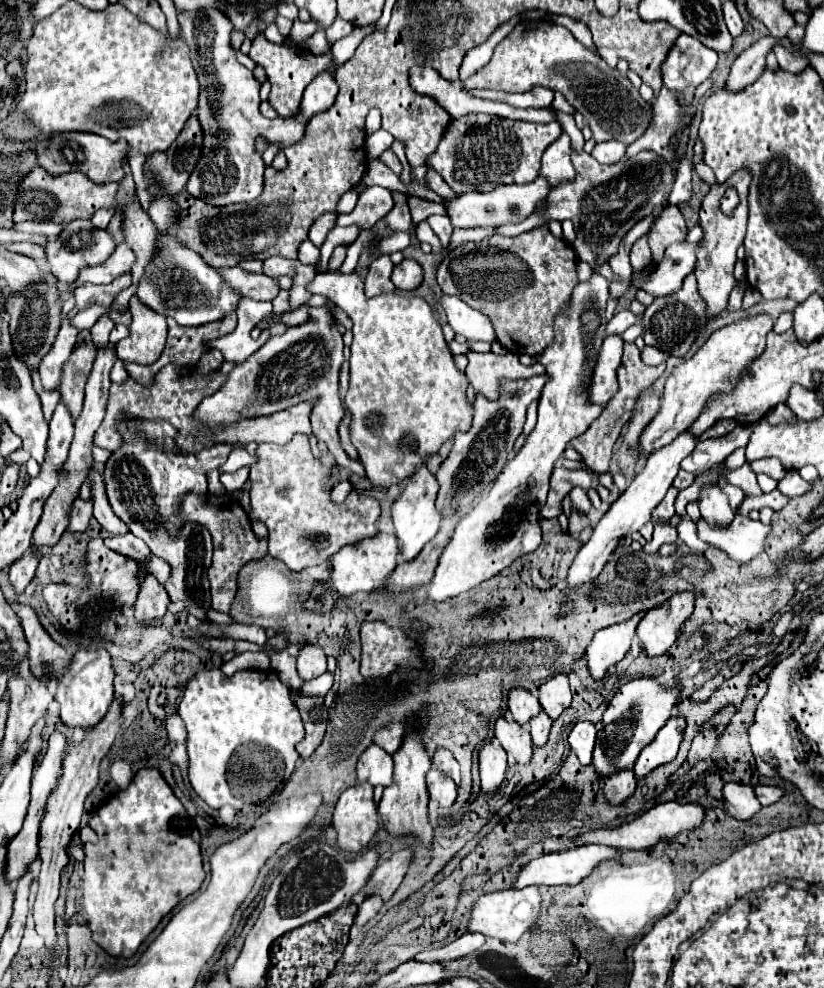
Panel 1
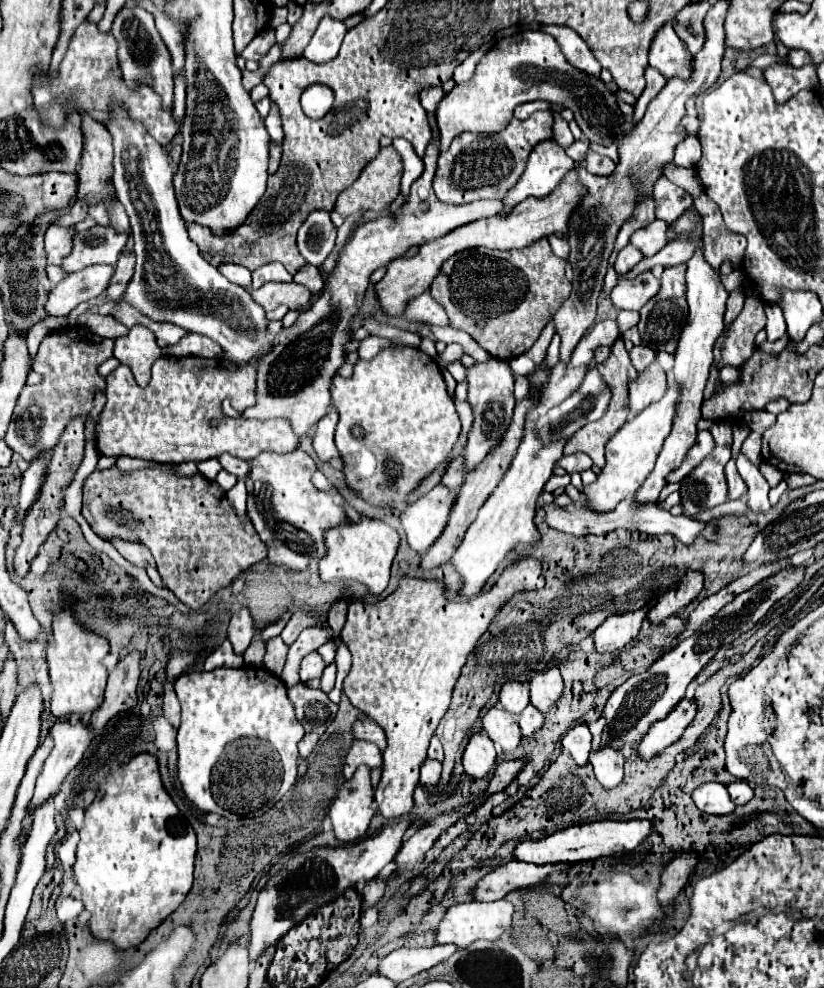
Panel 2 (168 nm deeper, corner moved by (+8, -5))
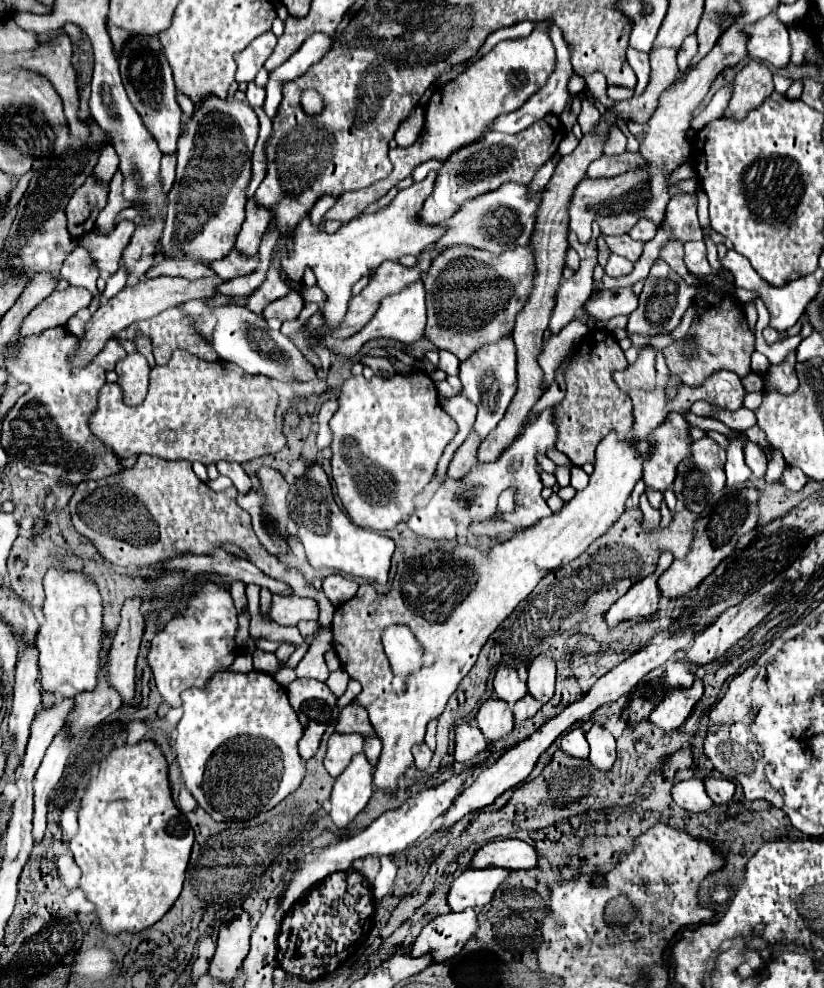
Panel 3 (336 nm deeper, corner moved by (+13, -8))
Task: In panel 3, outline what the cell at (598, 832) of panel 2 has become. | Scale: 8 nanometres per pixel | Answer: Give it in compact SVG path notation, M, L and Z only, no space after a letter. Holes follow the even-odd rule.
M495 840L477 850L473 858L473 868L511 868L529 870L537 864L537 848L523 840Z

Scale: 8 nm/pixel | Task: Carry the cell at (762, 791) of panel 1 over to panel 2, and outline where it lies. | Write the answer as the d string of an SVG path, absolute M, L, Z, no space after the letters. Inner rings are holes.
M734 781L734 783L726 785L726 789L728 789L730 799L732 799L736 805L746 805L746 803L752 799L752 789L748 787L746 781Z

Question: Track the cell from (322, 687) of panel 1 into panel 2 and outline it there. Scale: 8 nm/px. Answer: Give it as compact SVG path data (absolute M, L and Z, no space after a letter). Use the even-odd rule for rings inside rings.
M330 663L322 675L322 691L330 693L330 689L334 687L334 681L336 681L336 663Z

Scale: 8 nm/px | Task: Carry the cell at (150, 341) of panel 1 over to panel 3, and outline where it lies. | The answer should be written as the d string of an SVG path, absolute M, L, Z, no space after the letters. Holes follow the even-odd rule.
M141 352L127 354L125 360L117 362L115 372L117 372L119 384L125 392L125 402L127 404L141 404L145 400L147 384L149 384L147 358Z

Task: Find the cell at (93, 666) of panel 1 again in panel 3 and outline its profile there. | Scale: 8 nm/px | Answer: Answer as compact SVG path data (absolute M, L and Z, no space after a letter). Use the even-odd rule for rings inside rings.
M49 570L43 578L45 622L37 632L39 672L45 692L61 698L75 698L81 692L91 692L99 682L101 648L103 648L103 620L101 620L101 594L97 586L77 572ZM75 608L85 608L87 620L75 622Z

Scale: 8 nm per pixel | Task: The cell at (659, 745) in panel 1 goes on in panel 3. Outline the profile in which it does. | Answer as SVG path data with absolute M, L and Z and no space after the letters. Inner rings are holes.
M695 678L693 686L687 690L671 690L661 704L649 716L649 722L661 730L677 730L687 716L691 714L693 706L703 696L703 682Z

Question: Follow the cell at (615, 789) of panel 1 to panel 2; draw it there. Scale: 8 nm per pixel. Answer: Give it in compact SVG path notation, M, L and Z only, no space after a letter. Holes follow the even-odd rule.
M610 745L598 747L590 753L590 763L594 767L594 775L596 775L598 783L604 789L614 789L616 785L622 783L622 775L624 775L622 751L614 749Z

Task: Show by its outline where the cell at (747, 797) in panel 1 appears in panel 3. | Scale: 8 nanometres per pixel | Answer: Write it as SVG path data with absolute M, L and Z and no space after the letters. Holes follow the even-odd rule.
M697 778L675 784L671 792L673 792L673 800L687 812L705 812L713 806L709 794L705 792L705 784Z

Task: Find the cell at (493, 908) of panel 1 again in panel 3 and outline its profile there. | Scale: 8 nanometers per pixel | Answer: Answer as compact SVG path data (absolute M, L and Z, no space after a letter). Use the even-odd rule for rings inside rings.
M467 908L463 912L449 912L433 918L413 942L411 956L433 954L435 962L451 960L457 956L465 942L477 932L479 920L475 908Z

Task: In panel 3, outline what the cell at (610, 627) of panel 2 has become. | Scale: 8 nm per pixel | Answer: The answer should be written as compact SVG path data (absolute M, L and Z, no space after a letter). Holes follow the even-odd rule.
M663 552L657 570L651 576L633 584L633 588L609 608L609 612L605 614L605 622L609 628L615 628L631 618L649 618L657 612L657 604L661 598L657 590L657 578L671 566L671 562L673 556L669 552Z

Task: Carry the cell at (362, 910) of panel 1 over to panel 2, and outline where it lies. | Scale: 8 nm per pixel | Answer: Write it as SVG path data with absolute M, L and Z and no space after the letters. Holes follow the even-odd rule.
M376 875L374 879L368 879L368 881L366 881L366 885L364 885L364 889L362 889L362 897L364 897L362 907L364 907L364 909L368 909L368 907L376 905L376 903L380 901L382 893L384 893L384 887L386 887L384 877Z

